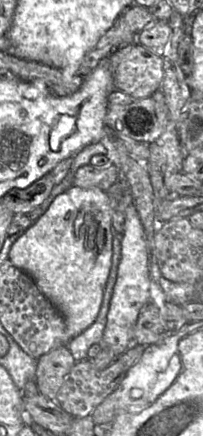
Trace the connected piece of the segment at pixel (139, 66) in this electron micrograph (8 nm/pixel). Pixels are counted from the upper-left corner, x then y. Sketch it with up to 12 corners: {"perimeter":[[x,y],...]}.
{"perimeter":[[134,43],[109,55],[115,90],[152,97],[163,58]]}

